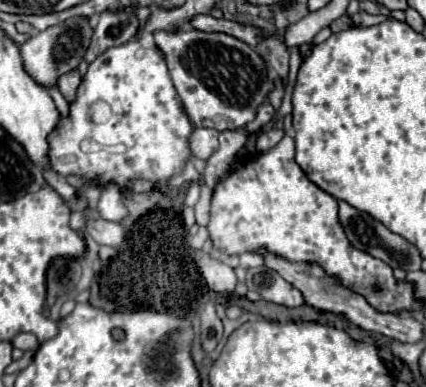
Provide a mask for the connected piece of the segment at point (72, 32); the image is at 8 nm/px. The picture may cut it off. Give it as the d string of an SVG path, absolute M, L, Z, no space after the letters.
M70 17L54 27L48 27L44 31L32 35L24 45L20 45L24 67L40 85L52 87L52 85L56 85L56 79L60 77L60 73L66 73L66 71L78 67L78 63L82 61L82 57L90 45L90 37L92 37L90 21L84 17Z

